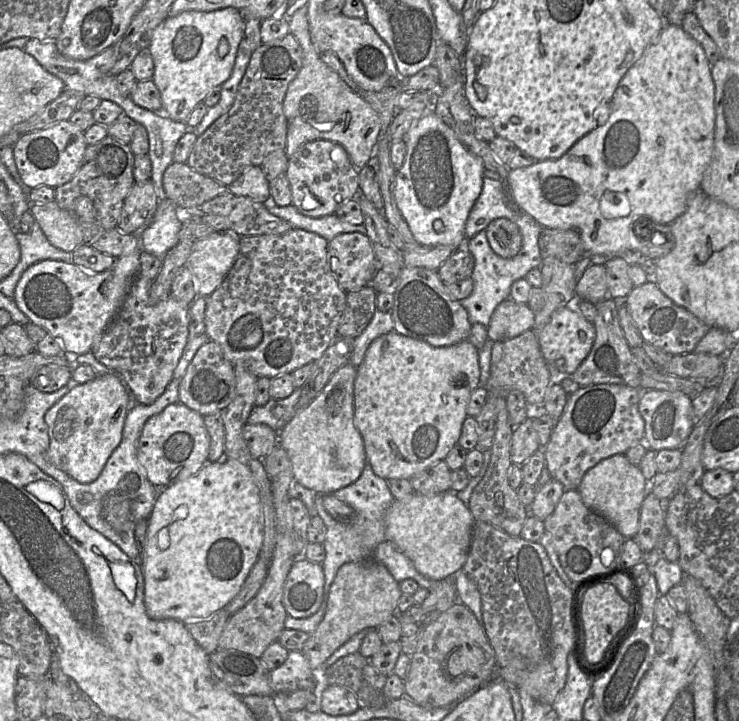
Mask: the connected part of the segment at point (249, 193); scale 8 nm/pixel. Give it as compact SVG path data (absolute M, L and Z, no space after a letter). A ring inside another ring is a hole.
M260 166L246 169L238 179L228 186L228 189L236 196L249 197L261 203L271 199L269 182Z

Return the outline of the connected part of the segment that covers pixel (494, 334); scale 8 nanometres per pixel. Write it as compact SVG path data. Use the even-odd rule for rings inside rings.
M511 298L502 301L493 311L487 326L488 339L493 342L511 339L534 327L535 313L527 304L517 304Z

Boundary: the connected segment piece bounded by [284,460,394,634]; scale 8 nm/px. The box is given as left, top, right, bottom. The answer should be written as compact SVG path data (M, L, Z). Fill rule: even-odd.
M367 460L358 479L352 484L337 490L332 495L352 507L356 512L356 517L348 524L335 520L323 506L323 495L316 494L315 515L319 516L326 526L326 537L322 543L325 549L325 559L322 562L325 577L322 603L318 611L307 618L294 618L287 615L284 622L285 629L299 630L308 634L313 633L325 615L331 584L339 568L349 562L373 559L374 548L386 540L384 515L394 501L394 497L389 490L387 480L377 476Z

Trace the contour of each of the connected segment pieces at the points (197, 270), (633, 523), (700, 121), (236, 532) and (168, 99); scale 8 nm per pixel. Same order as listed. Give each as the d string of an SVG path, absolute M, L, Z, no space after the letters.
M225 231L194 243L186 267L198 280L198 296L208 297L222 284L239 254L240 239Z
M615 454L597 463L585 473L577 490L589 509L605 518L626 539L634 537L639 529L640 508L649 485L640 467L630 463L625 454Z
M665 24L656 42L651 44L642 57L627 71L620 80L611 102L610 115L606 122L599 125L579 139L561 158L557 160L536 161L534 164L509 169L508 185L512 191L513 201L524 213L531 216L543 228L576 230L583 242L586 254L615 255L623 252L640 251L641 228L639 221L652 221L660 225L671 225L687 210L691 199L700 191L704 172L709 166L714 152L715 138L715 84L711 74L712 65L709 63L703 47L687 34L681 25Z
M233 459L207 462L196 474L159 490L148 518L145 555L142 561L139 561L144 575L144 605L146 613L154 620L176 619L183 623L206 620L214 613L225 608L236 597L260 556L264 522L259 490L249 468Z
M233 7L213 11L184 11L177 16L165 18L153 31L148 48L154 62L152 80L162 101L162 112L169 118L185 122L193 109L204 101L216 86L221 86L231 75L238 47L244 38L245 20Z

